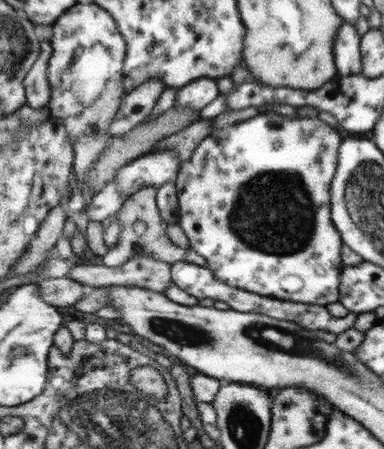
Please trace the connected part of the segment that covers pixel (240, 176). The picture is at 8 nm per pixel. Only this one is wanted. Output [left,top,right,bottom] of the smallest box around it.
[174,111,343,306]

